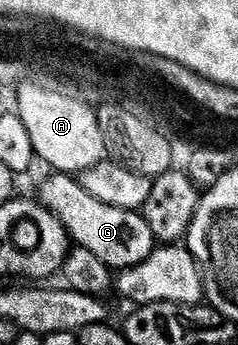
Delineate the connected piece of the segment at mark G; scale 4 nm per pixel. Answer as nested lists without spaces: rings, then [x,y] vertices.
[[[51,172],[48,175],[48,178],[39,186],[38,201],[66,228],[68,239],[75,246],[89,248],[89,252],[93,252],[93,256],[97,256],[97,260],[101,260],[115,272],[128,270],[130,266],[136,266],[156,250],[157,243],[153,236],[153,228],[149,228],[149,224],[139,210],[126,210],[125,208],[102,203],[101,200],[97,200],[96,197],[90,195],[79,181],[69,173]]]

